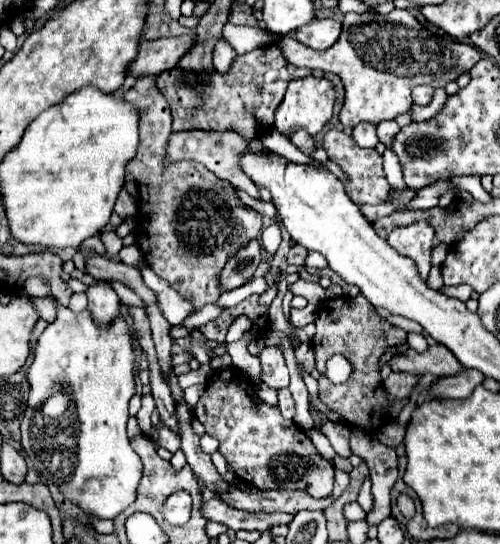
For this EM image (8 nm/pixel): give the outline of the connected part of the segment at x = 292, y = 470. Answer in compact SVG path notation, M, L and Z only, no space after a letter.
M226 368L220 370L212 376L212 380L208 382L204 394L200 396L198 404L196 404L196 418L202 422L202 426L206 428L206 434L214 436L220 442L218 452L224 454L224 458L228 460L228 464L232 466L234 474L242 480L242 482L250 482L260 490L268 490L268 488L284 488L284 490L304 490L314 498L326 498L332 492L334 486L334 464L324 460L318 450L314 448L312 440L304 434L304 430L300 430L300 426L296 426L290 420L284 420L284 416L280 414L278 406L270 406L262 400L258 400L254 386L250 384L252 380L242 380L246 378L240 370L236 368Z

